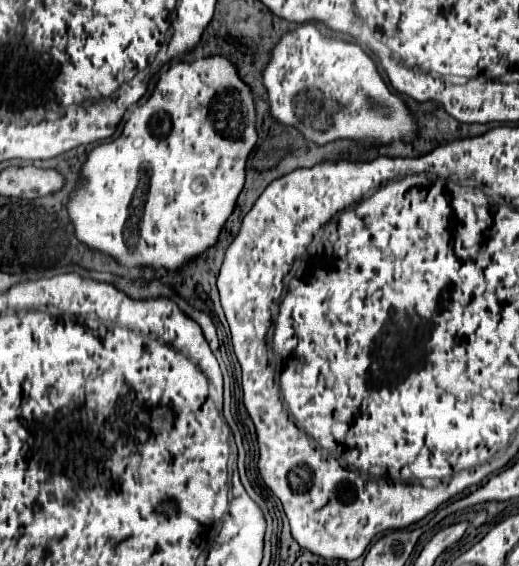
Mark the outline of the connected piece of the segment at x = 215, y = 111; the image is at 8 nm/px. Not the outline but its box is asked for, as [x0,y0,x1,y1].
[67,56,255,270]

